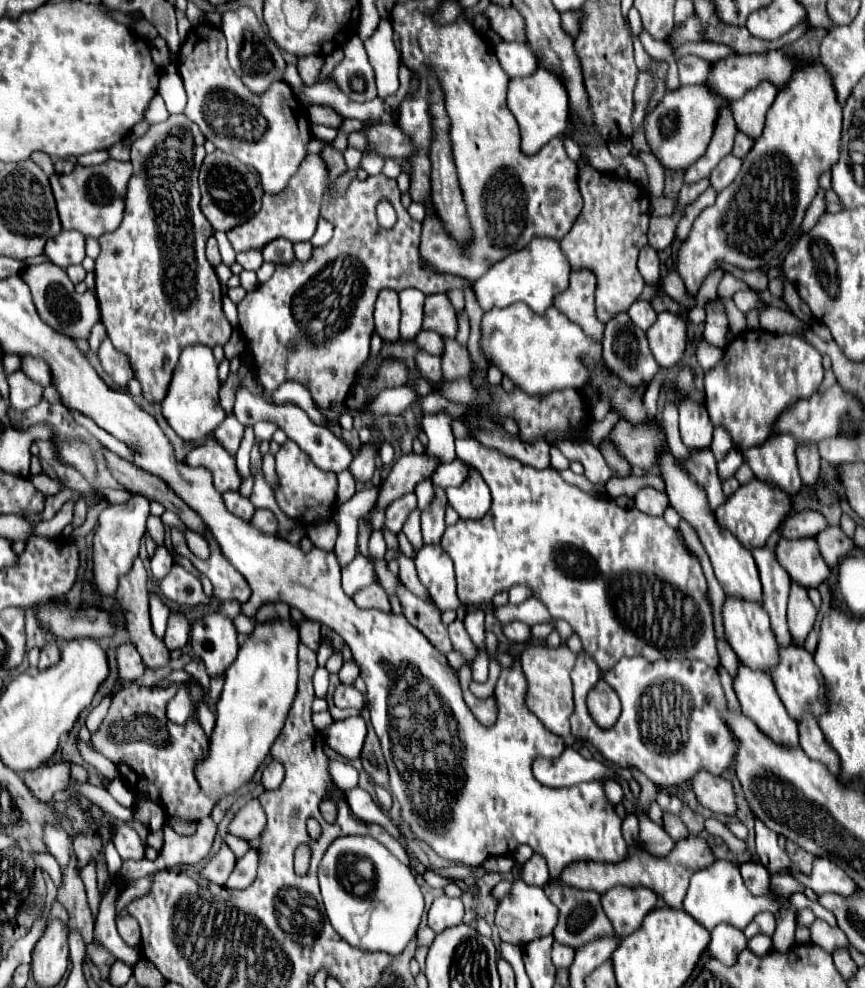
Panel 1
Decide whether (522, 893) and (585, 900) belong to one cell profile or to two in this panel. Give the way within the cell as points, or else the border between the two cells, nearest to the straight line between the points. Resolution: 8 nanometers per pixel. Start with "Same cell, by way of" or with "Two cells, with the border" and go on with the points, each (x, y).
Two cells, with the border (543, 887), (546, 896), (550, 899), (550, 902), (553, 902), (554, 906), (558, 907), (558, 923), (556, 924), (556, 927), (554, 928), (552, 935)

